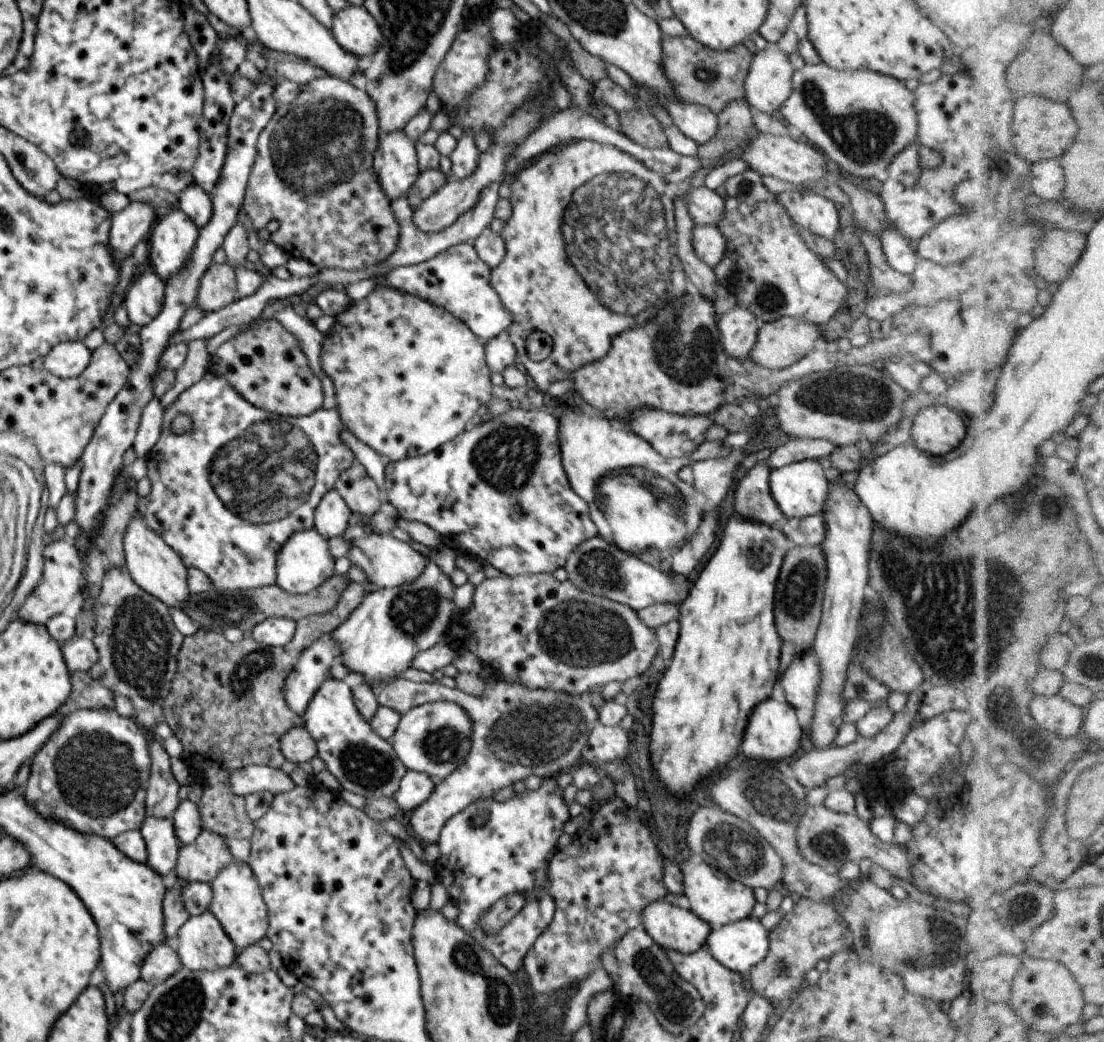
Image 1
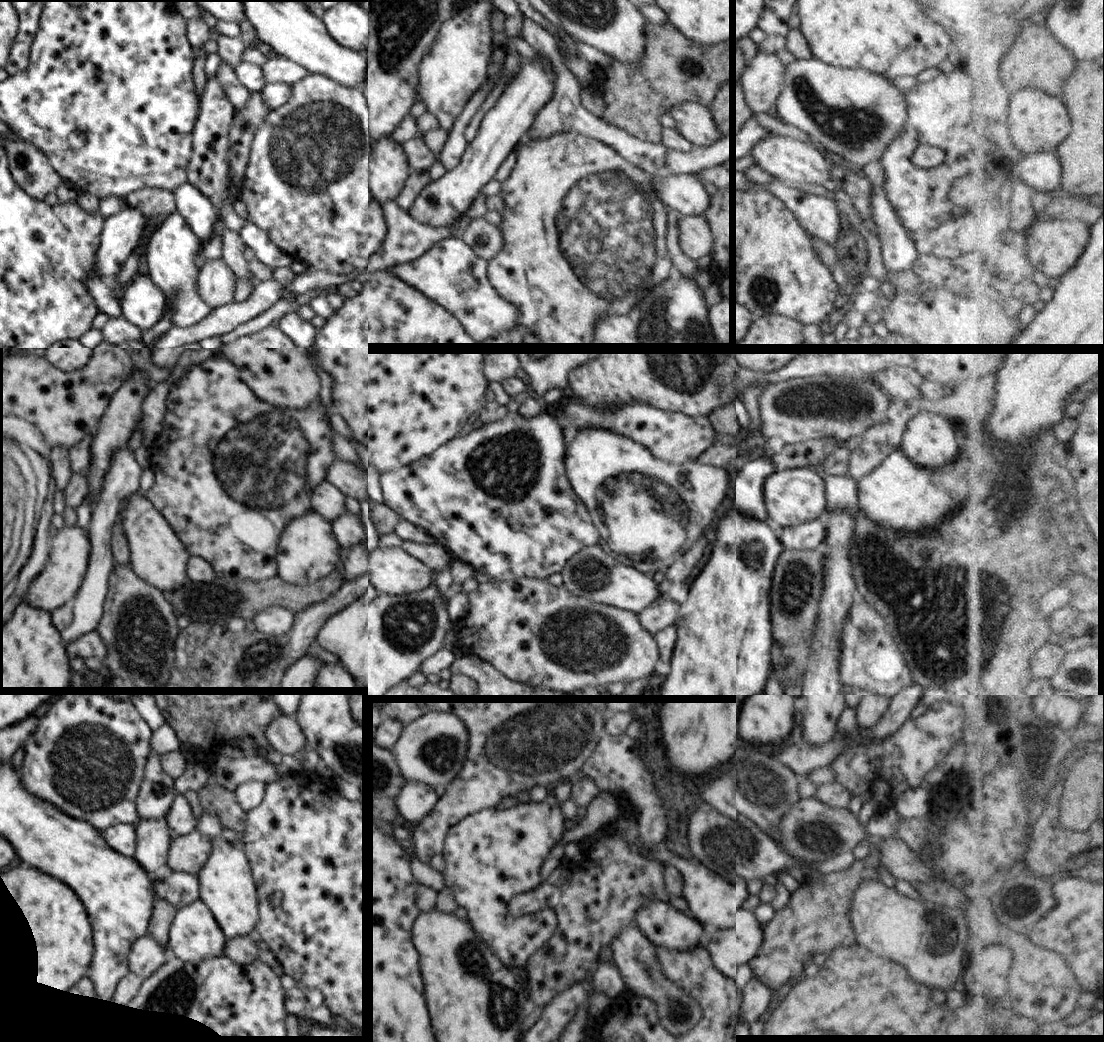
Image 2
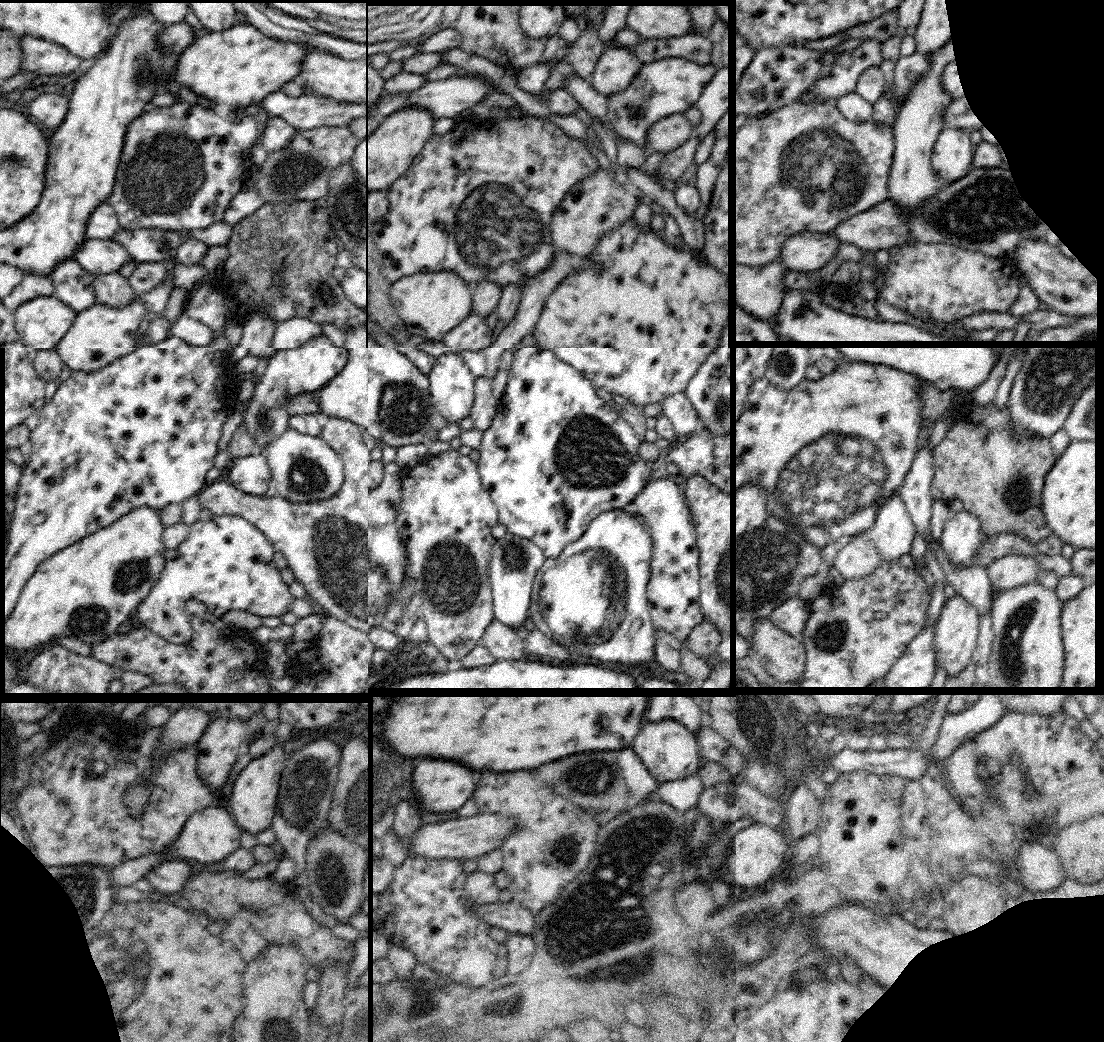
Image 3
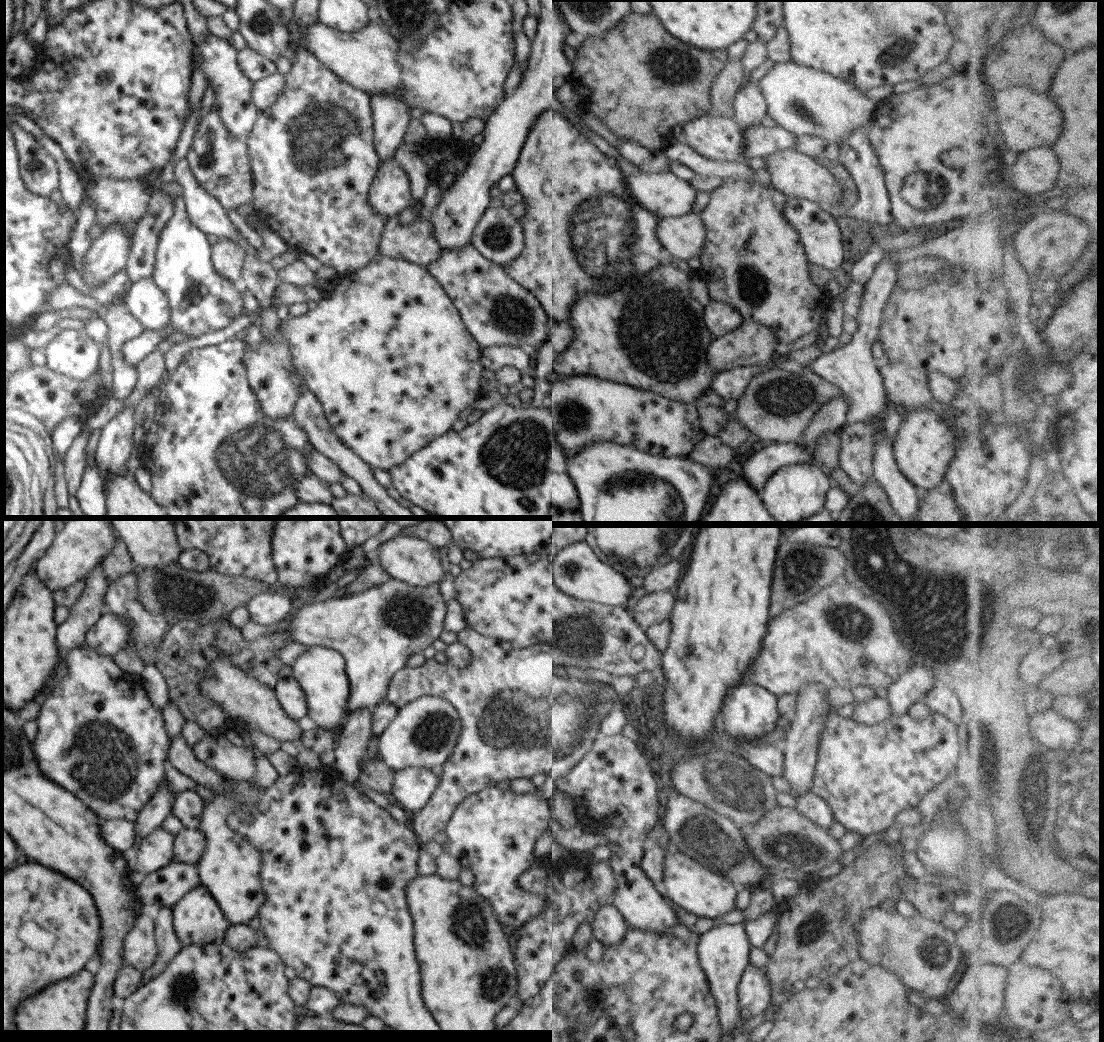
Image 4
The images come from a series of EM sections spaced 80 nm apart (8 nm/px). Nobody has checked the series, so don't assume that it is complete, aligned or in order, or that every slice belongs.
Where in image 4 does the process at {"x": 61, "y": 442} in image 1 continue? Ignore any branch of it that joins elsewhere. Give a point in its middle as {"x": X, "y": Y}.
{"x": 38, "y": 391}

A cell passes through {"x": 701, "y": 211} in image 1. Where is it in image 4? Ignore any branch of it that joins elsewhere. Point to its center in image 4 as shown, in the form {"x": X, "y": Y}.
{"x": 663, "y": 193}

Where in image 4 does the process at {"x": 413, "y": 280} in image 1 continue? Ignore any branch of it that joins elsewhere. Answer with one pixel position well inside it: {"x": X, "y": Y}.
{"x": 497, "y": 312}

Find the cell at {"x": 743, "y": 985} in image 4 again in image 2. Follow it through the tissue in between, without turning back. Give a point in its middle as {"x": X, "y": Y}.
{"x": 756, "y": 996}

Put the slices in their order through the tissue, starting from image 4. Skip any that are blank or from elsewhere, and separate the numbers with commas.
4, 3, 2, 1

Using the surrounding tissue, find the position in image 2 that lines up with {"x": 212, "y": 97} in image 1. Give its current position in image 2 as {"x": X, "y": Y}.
{"x": 211, "y": 98}

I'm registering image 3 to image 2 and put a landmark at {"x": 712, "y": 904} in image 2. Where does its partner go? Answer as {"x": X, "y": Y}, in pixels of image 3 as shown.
{"x": 247, "y": 798}

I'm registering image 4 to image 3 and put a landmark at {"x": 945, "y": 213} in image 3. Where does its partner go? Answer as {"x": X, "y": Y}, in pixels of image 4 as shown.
{"x": 402, "y": 38}

